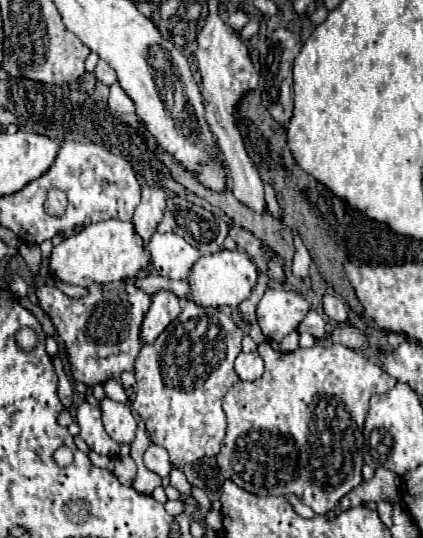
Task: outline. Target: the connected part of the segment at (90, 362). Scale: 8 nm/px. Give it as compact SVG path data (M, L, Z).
M126 282L92 284L90 294L84 298L70 298L56 286L38 286L40 308L52 318L58 338L64 344L70 362L70 376L86 386L118 378L124 370L132 372L134 360L142 348L140 326L146 310L150 308L150 296Z

